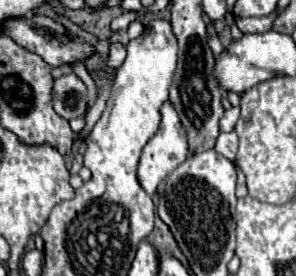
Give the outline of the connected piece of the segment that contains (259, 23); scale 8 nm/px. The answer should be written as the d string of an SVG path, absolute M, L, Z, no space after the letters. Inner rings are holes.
M245 17L245 19L235 19L235 23L243 33L247 33L247 31L267 31L267 29L271 29L271 19L273 17Z

